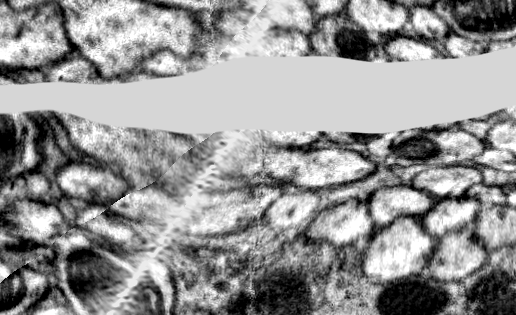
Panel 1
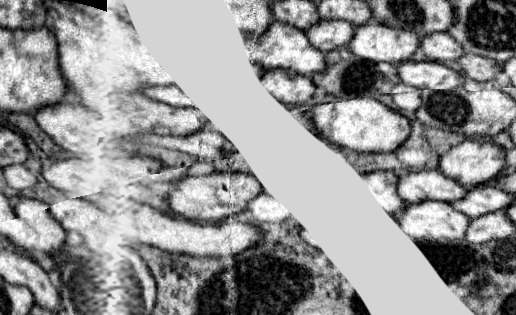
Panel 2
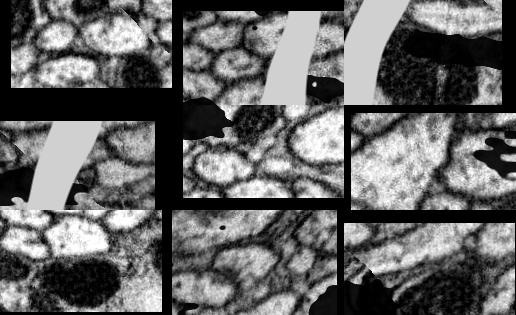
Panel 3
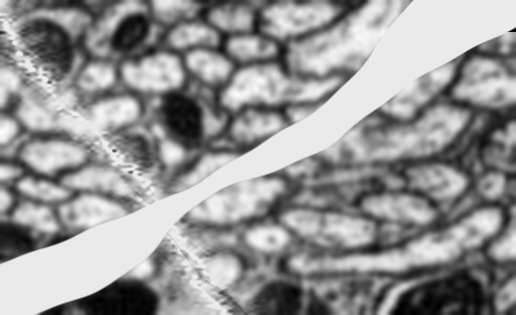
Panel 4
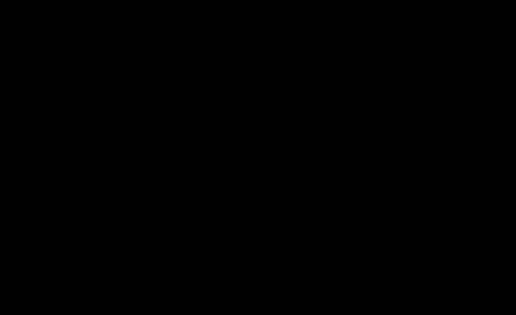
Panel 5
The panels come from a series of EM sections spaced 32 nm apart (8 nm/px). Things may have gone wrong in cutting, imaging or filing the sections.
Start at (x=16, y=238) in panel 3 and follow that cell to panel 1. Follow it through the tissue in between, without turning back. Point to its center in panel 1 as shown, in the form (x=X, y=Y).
(x=456, y=258)

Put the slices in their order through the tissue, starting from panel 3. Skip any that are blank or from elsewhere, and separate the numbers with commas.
3, 2, 4, 1

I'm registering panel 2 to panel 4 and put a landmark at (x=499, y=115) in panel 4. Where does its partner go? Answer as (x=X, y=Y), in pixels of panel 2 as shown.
(x=5, y=116)

